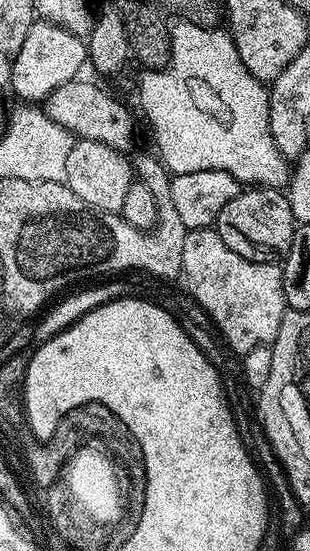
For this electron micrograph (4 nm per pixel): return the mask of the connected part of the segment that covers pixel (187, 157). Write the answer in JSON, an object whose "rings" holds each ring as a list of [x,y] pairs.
{"rings":[[[177,20],[169,36],[171,56],[168,66],[161,70],[145,70],[141,78],[141,106],[157,141],[156,153],[170,175],[218,170],[235,176],[249,188],[281,188],[289,181],[290,165],[275,148],[269,127],[269,91],[239,60],[239,52],[228,29],[197,26]]]}

